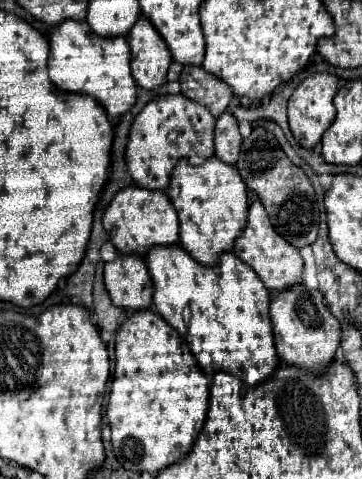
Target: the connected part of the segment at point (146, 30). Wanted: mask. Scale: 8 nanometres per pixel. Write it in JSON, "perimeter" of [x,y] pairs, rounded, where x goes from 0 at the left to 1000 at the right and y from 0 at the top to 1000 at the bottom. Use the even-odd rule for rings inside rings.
{"perimeter":[[[390,33],[390,42],[378,42],[362,58],[351,84],[362,100],[362,150],[373,171],[401,188],[439,184],[456,171],[461,142],[472,134],[472,113],[456,84],[445,84],[439,67],[401,33]]]}

